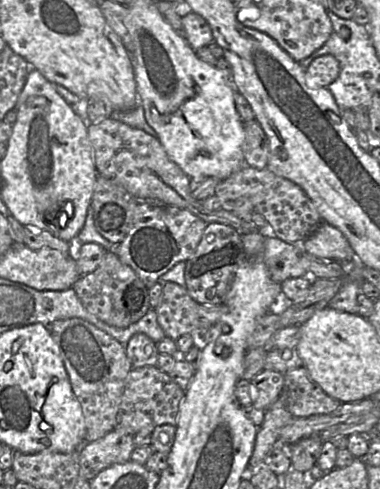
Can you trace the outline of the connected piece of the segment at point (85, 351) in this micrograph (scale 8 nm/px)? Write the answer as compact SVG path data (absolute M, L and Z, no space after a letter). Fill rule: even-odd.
M81 318L57 320L50 325L49 331L59 347L72 391L82 408L86 427L85 442L90 443L100 439L116 427L125 380L133 369L126 349L115 338Z

